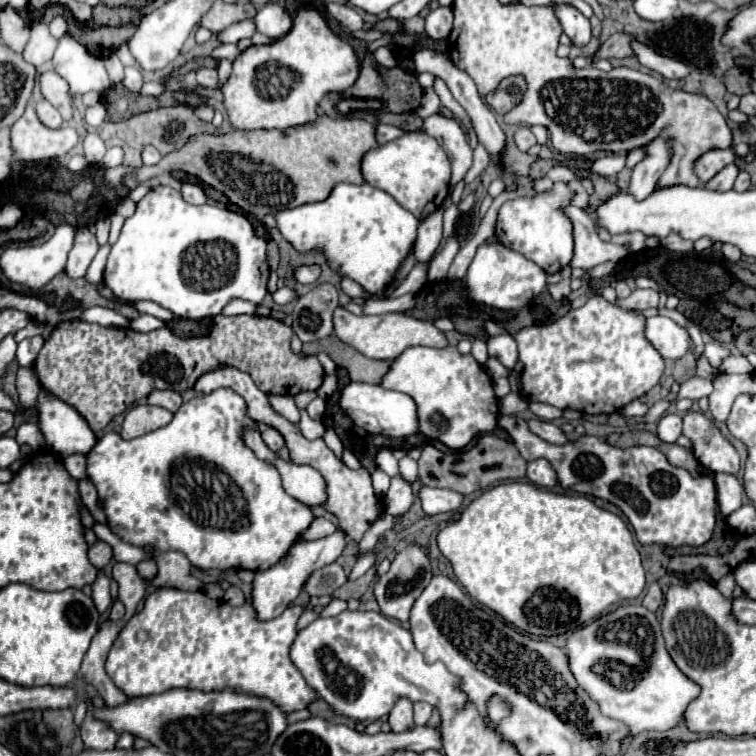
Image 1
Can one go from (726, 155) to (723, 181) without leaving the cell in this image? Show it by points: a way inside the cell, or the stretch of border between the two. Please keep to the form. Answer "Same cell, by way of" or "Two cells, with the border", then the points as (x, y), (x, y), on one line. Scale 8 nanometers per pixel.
Two cells, with the border (703, 185), (717, 175), (723, 167), (735, 162)

